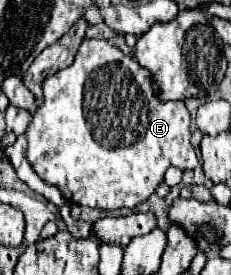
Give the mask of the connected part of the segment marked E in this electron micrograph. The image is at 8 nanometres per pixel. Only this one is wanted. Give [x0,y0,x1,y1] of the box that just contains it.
[27,39,199,209]

